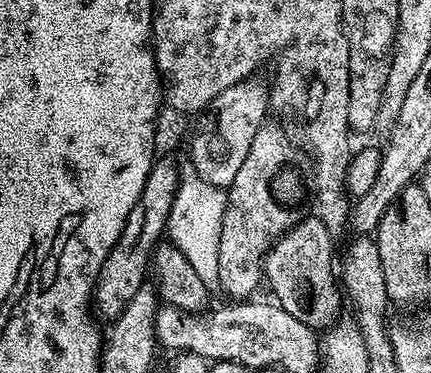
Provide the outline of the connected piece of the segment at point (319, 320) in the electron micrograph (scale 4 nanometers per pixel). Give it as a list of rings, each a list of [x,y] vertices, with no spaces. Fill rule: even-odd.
[[[307,216],[284,232],[270,246],[264,259],[264,282],[274,295],[273,301],[296,316],[305,326],[322,332],[339,321],[344,294],[336,277],[336,254],[332,231],[317,216]]]

